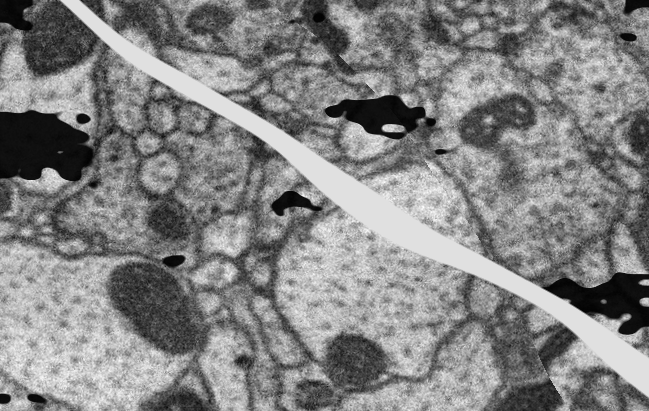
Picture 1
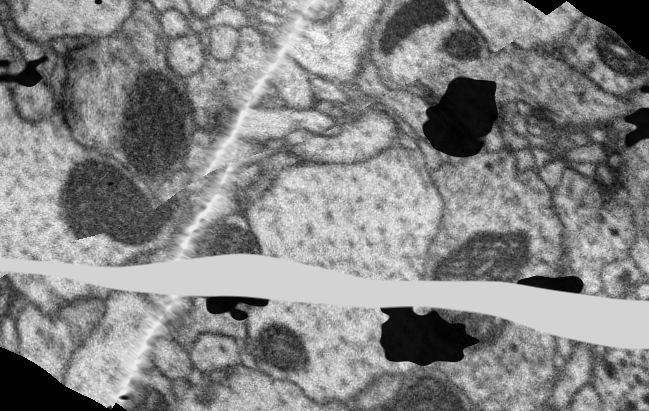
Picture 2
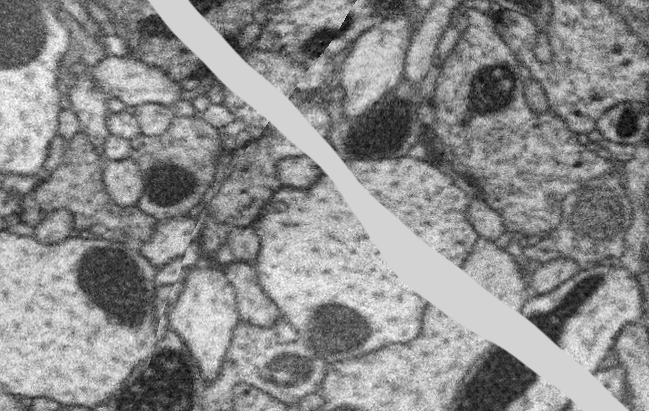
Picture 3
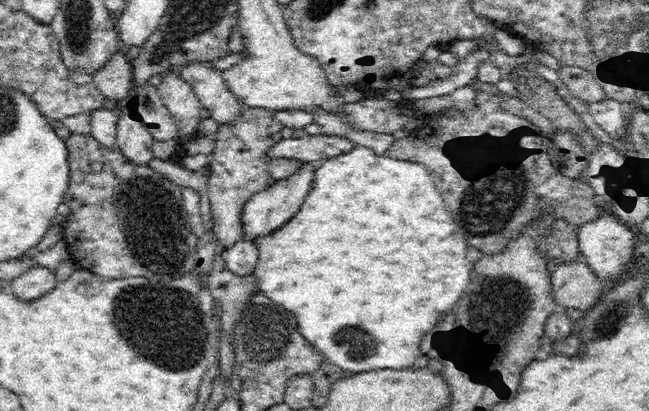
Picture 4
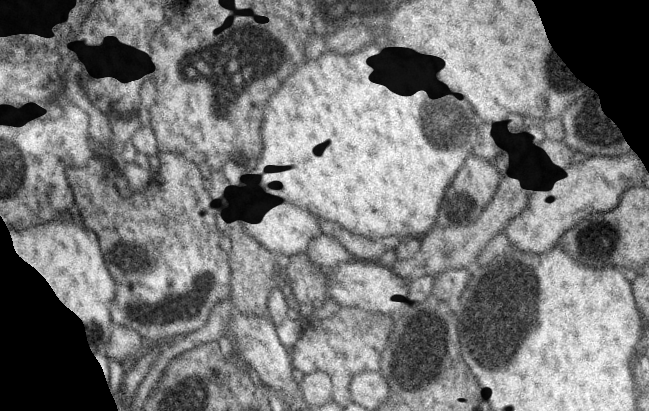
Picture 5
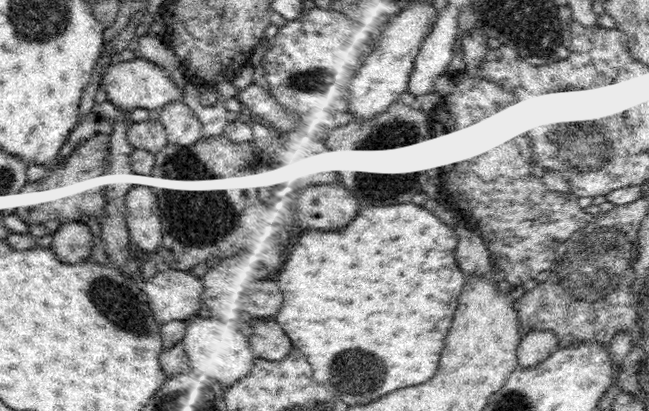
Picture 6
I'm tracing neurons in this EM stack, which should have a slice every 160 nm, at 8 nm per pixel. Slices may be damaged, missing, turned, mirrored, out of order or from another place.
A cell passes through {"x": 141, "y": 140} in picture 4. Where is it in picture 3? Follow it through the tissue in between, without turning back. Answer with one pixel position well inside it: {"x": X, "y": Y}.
{"x": 124, "y": 182}

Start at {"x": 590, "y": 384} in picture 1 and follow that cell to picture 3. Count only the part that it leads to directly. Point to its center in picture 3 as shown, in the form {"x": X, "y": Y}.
{"x": 634, "y": 346}

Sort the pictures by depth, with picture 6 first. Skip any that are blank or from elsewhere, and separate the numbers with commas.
6, 3, 1, 5, 2, 4

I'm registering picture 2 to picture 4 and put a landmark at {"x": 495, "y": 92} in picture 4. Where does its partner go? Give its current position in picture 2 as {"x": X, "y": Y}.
{"x": 545, "y": 181}

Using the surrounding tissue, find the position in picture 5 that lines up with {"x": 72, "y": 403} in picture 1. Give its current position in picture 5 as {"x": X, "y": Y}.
{"x": 620, "y": 346}

